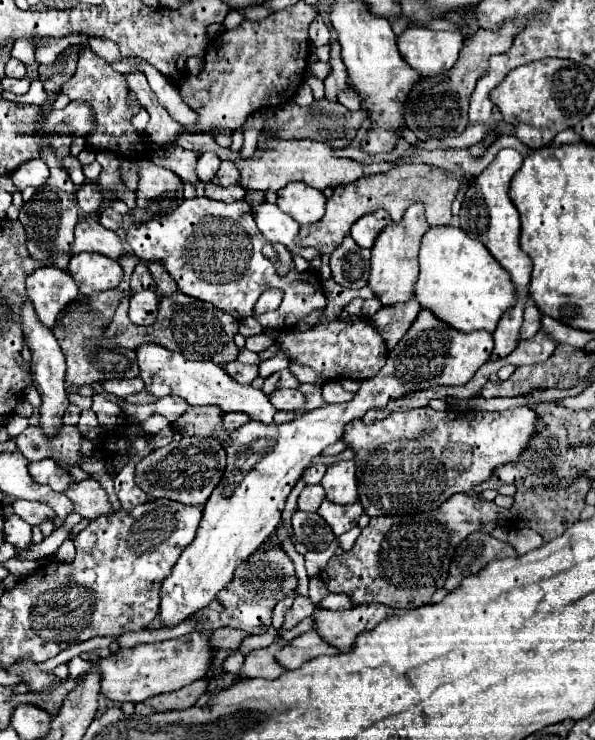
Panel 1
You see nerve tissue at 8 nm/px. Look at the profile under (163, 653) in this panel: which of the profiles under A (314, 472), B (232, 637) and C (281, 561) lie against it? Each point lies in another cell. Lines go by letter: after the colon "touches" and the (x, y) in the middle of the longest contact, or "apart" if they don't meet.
A: apart
B: touches (208, 645)
C: touches (201, 631)

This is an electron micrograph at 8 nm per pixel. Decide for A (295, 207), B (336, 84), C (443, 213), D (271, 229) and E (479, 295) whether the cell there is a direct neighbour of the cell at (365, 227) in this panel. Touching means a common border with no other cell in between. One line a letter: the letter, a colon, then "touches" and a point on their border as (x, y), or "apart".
A: apart
B: apart
C: touches (371, 214)
D: apart
E: apart

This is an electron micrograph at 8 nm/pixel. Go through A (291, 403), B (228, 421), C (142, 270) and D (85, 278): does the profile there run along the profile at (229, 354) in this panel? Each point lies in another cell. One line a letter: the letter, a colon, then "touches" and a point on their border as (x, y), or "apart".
A: apart
B: apart
C: touches (131, 277)
D: touches (122, 271)

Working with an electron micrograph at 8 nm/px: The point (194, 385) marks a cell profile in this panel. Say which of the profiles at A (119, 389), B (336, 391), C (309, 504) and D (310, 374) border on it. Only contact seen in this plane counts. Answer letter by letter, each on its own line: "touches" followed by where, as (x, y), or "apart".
A: touches (143, 381)
B: touches (322, 396)
C: apart
D: touches (312, 383)

